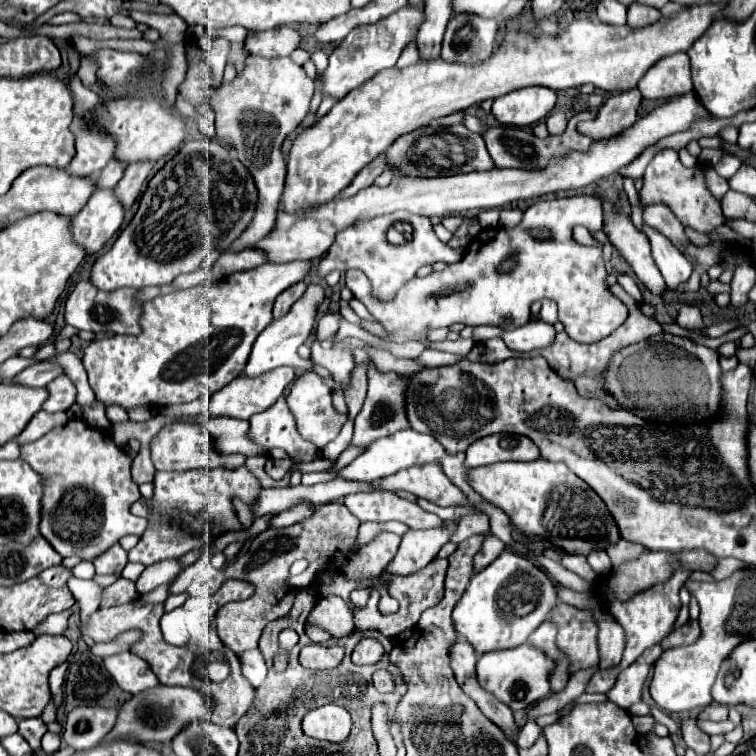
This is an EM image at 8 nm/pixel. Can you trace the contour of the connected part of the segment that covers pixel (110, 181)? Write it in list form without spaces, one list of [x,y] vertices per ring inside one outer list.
[[[111,160],[111,162],[97,174],[97,178],[95,178],[95,186],[97,186],[97,188],[113,188],[113,186],[121,180],[123,170],[125,170],[123,164],[119,166],[117,160]]]

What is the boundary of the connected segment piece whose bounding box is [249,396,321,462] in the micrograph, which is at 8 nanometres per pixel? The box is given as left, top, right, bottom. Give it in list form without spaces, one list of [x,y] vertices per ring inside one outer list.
[[[283,396],[265,412],[255,414],[249,420],[249,438],[257,446],[267,448],[283,448],[293,462],[311,462],[313,458],[321,456],[321,450],[303,440],[301,434],[295,428],[295,420],[291,418],[291,412],[283,400]]]

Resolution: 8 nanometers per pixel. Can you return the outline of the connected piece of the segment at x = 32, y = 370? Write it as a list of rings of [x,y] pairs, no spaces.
[[[39,362],[33,364],[29,368],[25,368],[23,372],[19,372],[13,382],[19,386],[27,386],[27,388],[43,388],[47,386],[53,378],[57,378],[59,374],[63,374],[63,370],[57,364],[49,364],[49,362]]]

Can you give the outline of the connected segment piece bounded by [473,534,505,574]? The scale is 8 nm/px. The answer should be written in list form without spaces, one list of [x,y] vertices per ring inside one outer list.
[[[489,534],[485,538],[481,550],[475,554],[475,570],[473,570],[473,574],[477,574],[477,570],[483,570],[485,566],[489,566],[497,558],[497,554],[501,554],[503,550],[505,550],[505,544],[497,536]]]

